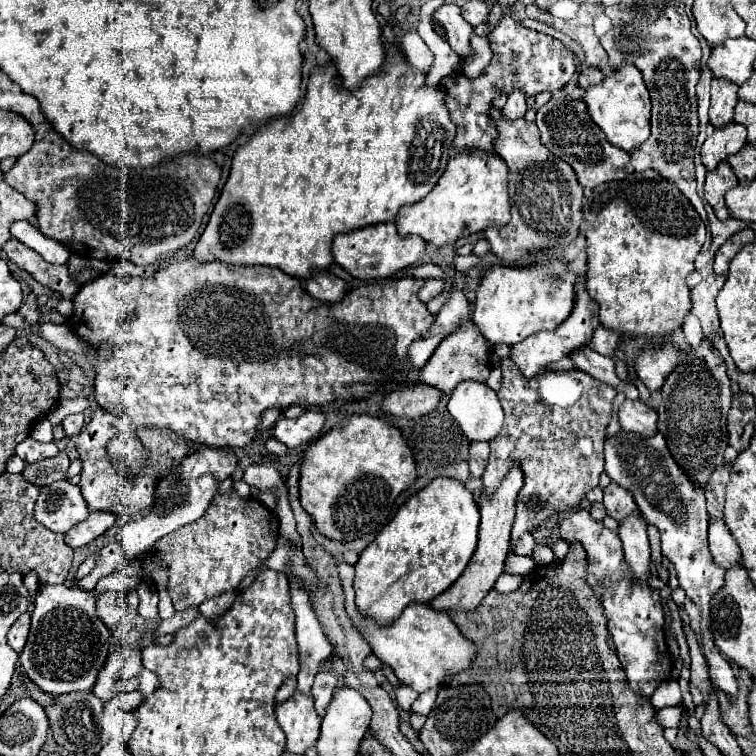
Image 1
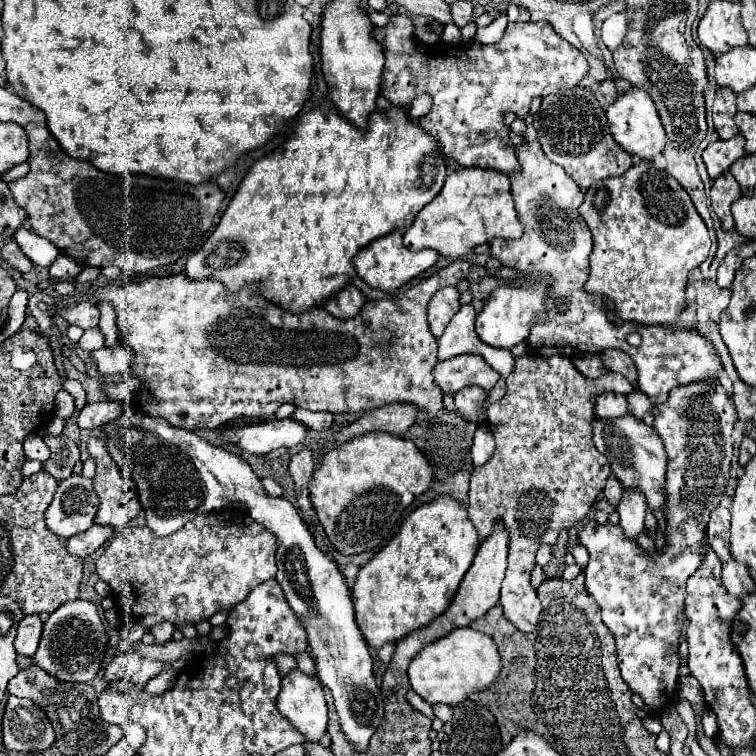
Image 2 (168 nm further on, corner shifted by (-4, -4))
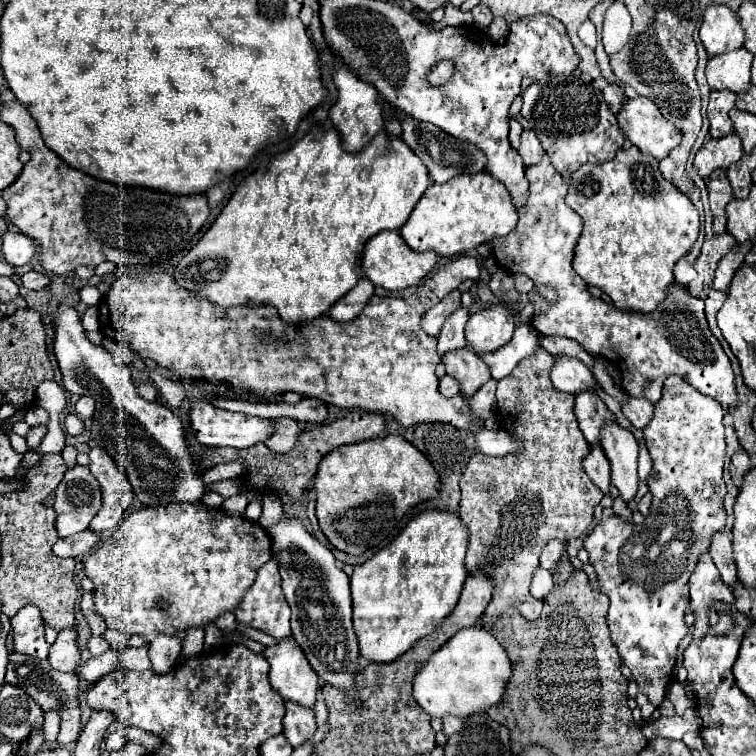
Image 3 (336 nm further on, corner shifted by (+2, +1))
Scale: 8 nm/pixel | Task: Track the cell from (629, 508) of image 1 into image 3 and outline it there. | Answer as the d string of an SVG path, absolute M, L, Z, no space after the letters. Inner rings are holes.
M591 446L591 454L583 460L583 468L593 480L593 484L603 492L609 494L609 484L611 484L611 466L605 456L605 452L597 446Z

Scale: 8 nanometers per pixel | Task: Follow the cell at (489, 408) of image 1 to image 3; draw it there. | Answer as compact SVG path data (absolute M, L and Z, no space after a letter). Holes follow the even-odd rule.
M443 376L439 380L439 392L447 398L453 398L453 396L459 396L461 394L461 388L459 388L459 382L455 378L449 378L449 376Z

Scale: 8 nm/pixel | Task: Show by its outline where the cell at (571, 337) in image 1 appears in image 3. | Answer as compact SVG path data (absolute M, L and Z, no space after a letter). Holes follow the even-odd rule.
M543 154L539 164L529 166L525 170L525 178L529 180L529 198L527 198L525 206L519 210L519 224L507 236L493 238L491 250L497 258L497 262L501 266L507 266L509 272L529 276L535 282L535 286L551 284L557 288L559 302L555 306L547 304L535 290L527 294L527 298L533 302L533 308L535 308L531 326L541 336L565 336L565 338L577 340L585 348L585 352L589 352L591 356L603 356L609 362L616 364L623 376L621 386L625 388L625 392L629 396L643 396L655 404L661 398L661 388L663 388L665 378L671 374L677 374L677 376L685 378L701 394L711 396L717 402L721 402L725 408L733 406L733 402L737 400L735 382L733 382L735 380L733 368L731 368L731 362L725 356L719 340L711 334L711 330L707 326L707 320L703 314L703 300L689 296L679 284L673 284L673 286L669 286L669 294L667 294L665 302L661 302L661 306L657 306L657 310L653 314L637 314L637 312L617 310L615 306L603 302L601 298L591 296L585 282L581 282L581 278L577 278L577 274L573 272L573 266L571 266L575 246L577 246L579 236L583 232L583 220L565 204L567 184L563 182L561 174L557 174L557 170L553 170L547 154Z

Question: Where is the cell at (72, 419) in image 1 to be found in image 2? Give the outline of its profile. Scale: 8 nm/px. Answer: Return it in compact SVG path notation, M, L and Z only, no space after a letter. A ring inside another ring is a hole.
M121 401L87 403L77 415L77 425L81 429L95 429L111 419L117 419L119 415L121 415Z

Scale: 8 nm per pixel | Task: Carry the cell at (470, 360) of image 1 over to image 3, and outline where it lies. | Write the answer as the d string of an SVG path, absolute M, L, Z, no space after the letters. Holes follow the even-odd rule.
M451 350L443 356L443 366L449 376L459 380L461 394L475 394L489 378L489 366L473 354L473 350Z

